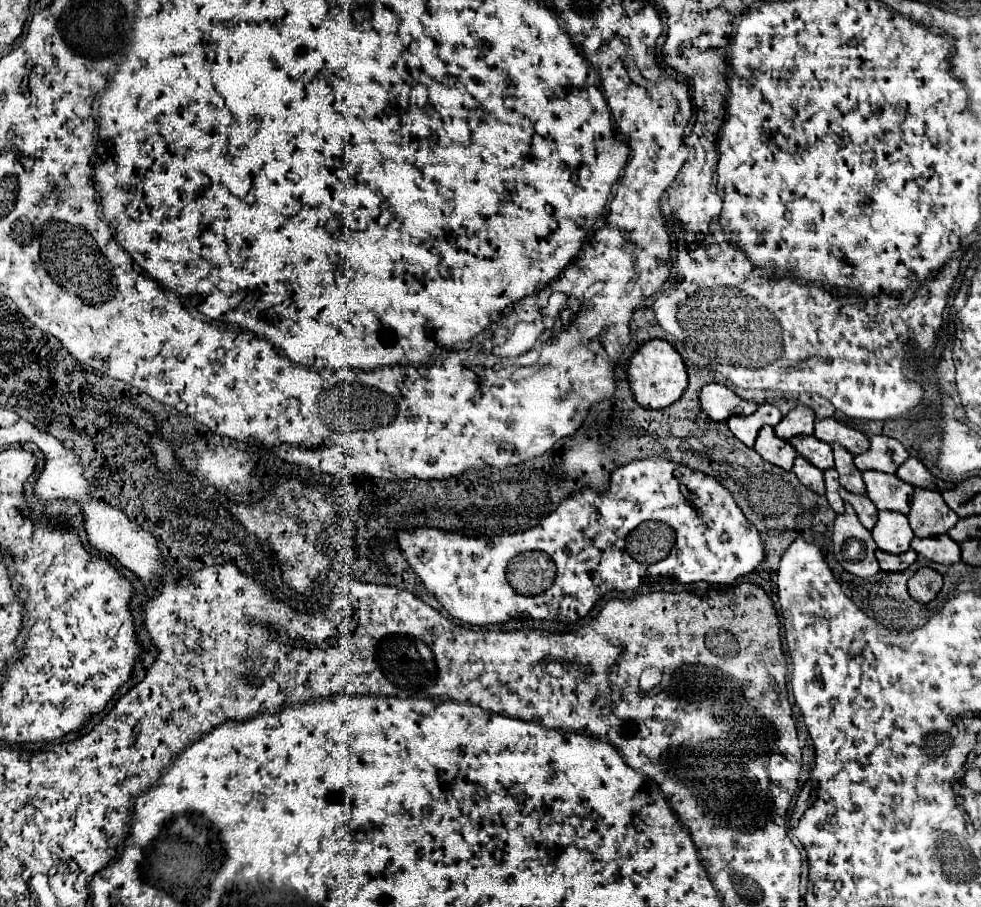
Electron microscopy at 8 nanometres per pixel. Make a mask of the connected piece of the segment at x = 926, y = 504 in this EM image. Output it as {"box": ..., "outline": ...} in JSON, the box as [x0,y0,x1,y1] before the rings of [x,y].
{"box":[908,488,958,538],"outline":[[[916,488],[908,520],[914,536],[926,538],[946,534],[958,522],[958,516],[948,508],[940,492]]]}

